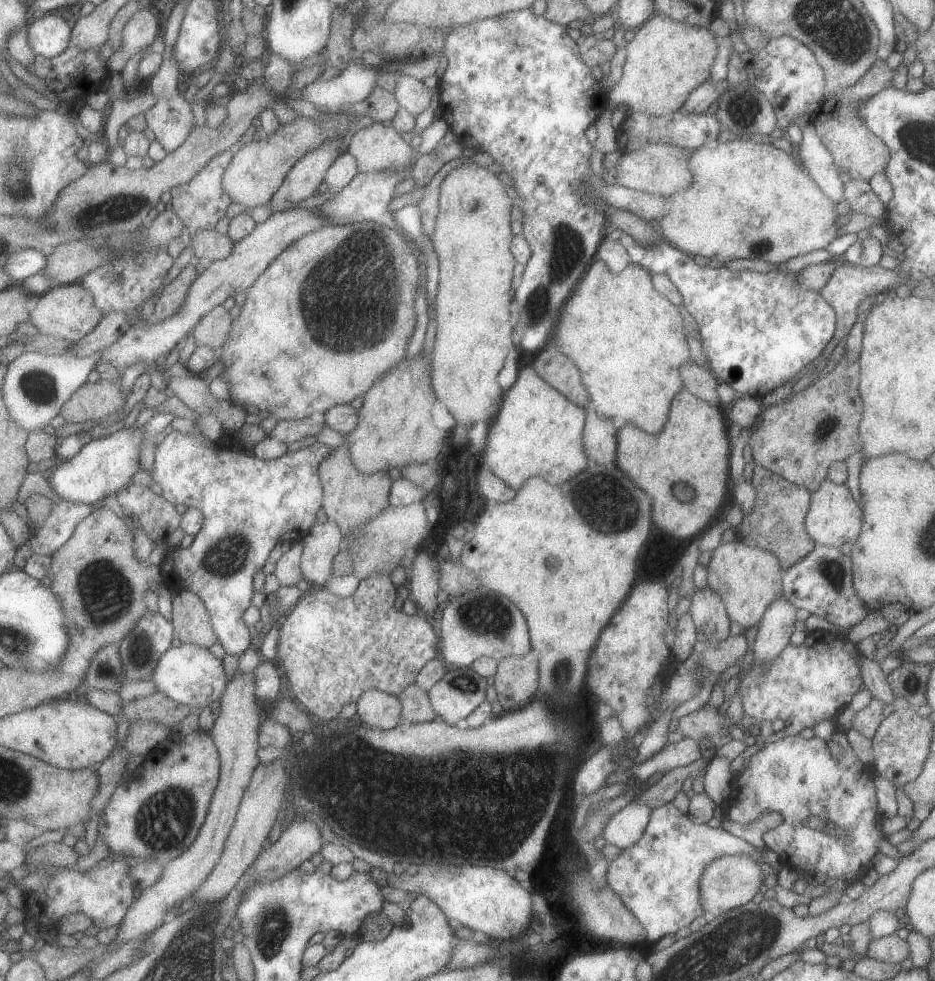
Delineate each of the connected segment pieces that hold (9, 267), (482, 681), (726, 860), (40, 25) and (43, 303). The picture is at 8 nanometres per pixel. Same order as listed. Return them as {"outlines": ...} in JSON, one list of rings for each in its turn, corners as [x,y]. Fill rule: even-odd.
{"outlines":[[[[20,250],[8,258],[8,264],[4,266],[4,270],[12,276],[14,283],[20,283],[28,280],[30,276],[45,274],[50,266],[48,260],[50,256],[42,254],[40,250]]],[[[451,667],[446,678],[429,691],[441,720],[456,726],[488,700],[488,678],[472,667]]],[[[726,855],[708,862],[702,872],[702,878],[698,880],[700,904],[704,910],[704,916],[708,918],[725,916],[734,908],[751,902],[760,891],[760,887],[764,885],[765,878],[758,862],[752,860],[750,856]]],[[[42,14],[42,18],[32,18],[30,24],[30,44],[37,56],[55,58],[66,53],[73,42],[75,25],[63,16]]],[[[84,283],[53,286],[53,289],[39,297],[39,304],[32,310],[32,323],[42,335],[62,338],[72,343],[79,342],[101,326],[106,314],[97,304],[94,294]]]]}

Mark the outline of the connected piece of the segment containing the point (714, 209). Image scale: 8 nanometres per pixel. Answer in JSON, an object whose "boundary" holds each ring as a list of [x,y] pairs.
{"boundary":[[[738,138],[732,142],[725,142],[718,144],[715,148],[708,148],[708,146],[702,146],[692,151],[690,158],[688,158],[688,168],[690,168],[690,174],[692,174],[692,182],[686,190],[680,190],[672,196],[666,197],[667,212],[655,221],[656,228],[661,234],[661,238],[668,244],[686,252],[688,255],[699,255],[704,258],[711,258],[712,260],[718,260],[724,264],[734,261],[735,259],[757,259],[764,260],[769,264],[783,264],[789,259],[804,255],[814,250],[826,249],[826,246],[832,242],[832,240],[840,237],[840,228],[836,226],[836,220],[838,220],[838,210],[836,210],[837,200],[832,202],[822,190],[818,187],[818,184],[812,180],[810,174],[796,162],[798,160],[795,155],[787,154],[786,152],[776,148],[771,143],[760,143],[758,139],[751,138]]]}

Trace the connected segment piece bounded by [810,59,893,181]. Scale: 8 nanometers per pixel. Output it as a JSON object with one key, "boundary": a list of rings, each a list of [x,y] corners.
{"boundary":[[[877,59],[873,66],[856,82],[854,86],[838,90],[821,102],[819,108],[811,115],[811,122],[816,133],[827,150],[833,156],[834,163],[840,171],[846,171],[851,178],[870,181],[877,173],[885,173],[890,160],[890,150],[868,126],[856,118],[856,106],[874,94],[893,87],[893,69],[882,59]]]}

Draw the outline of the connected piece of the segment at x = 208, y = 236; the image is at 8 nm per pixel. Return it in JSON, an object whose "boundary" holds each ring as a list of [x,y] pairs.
{"boundary":[[[202,230],[191,236],[190,247],[198,258],[216,261],[230,258],[236,250],[236,244],[229,234]]]}

